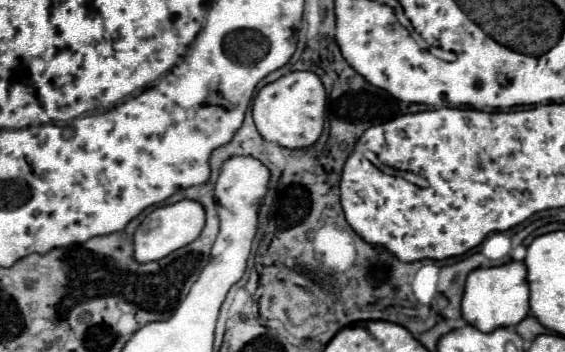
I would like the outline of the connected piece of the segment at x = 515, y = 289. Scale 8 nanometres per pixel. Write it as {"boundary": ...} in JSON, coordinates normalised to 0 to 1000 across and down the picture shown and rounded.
{"boundary":[[[904,741],[883,759],[851,759],[827,787],[819,838],[819,906],[855,946],[869,946],[883,929],[904,929],[922,918],[936,895],[936,810],[929,798],[929,753]]]}

